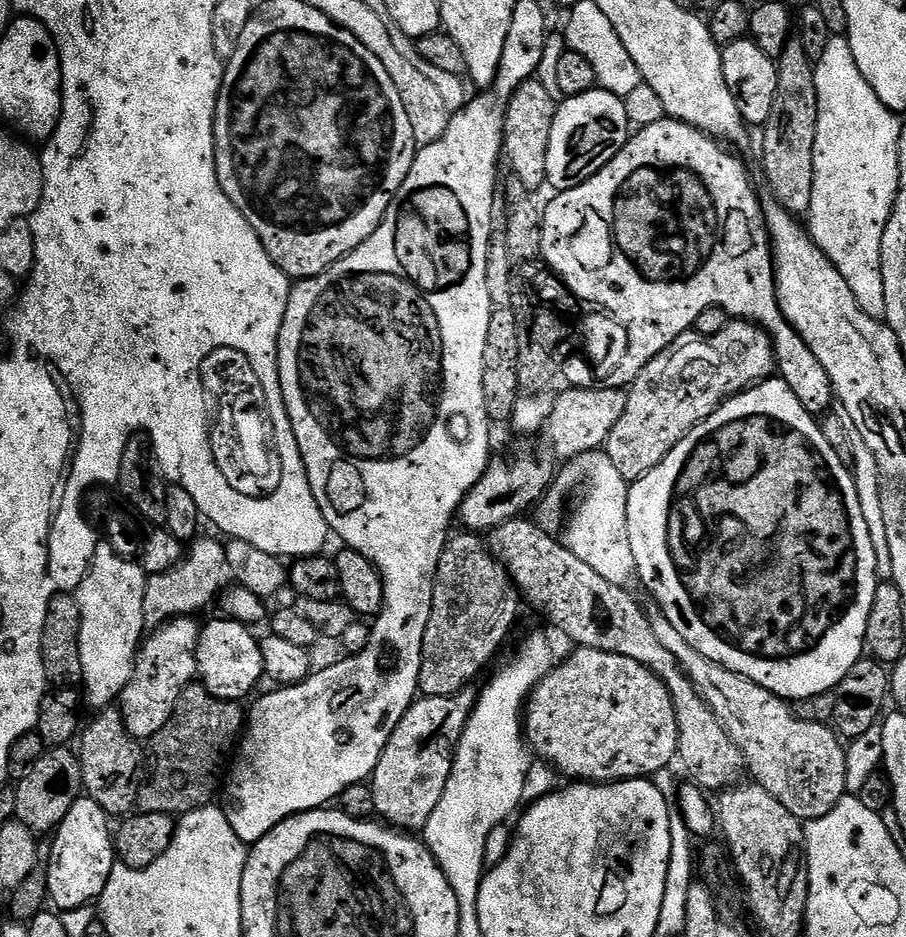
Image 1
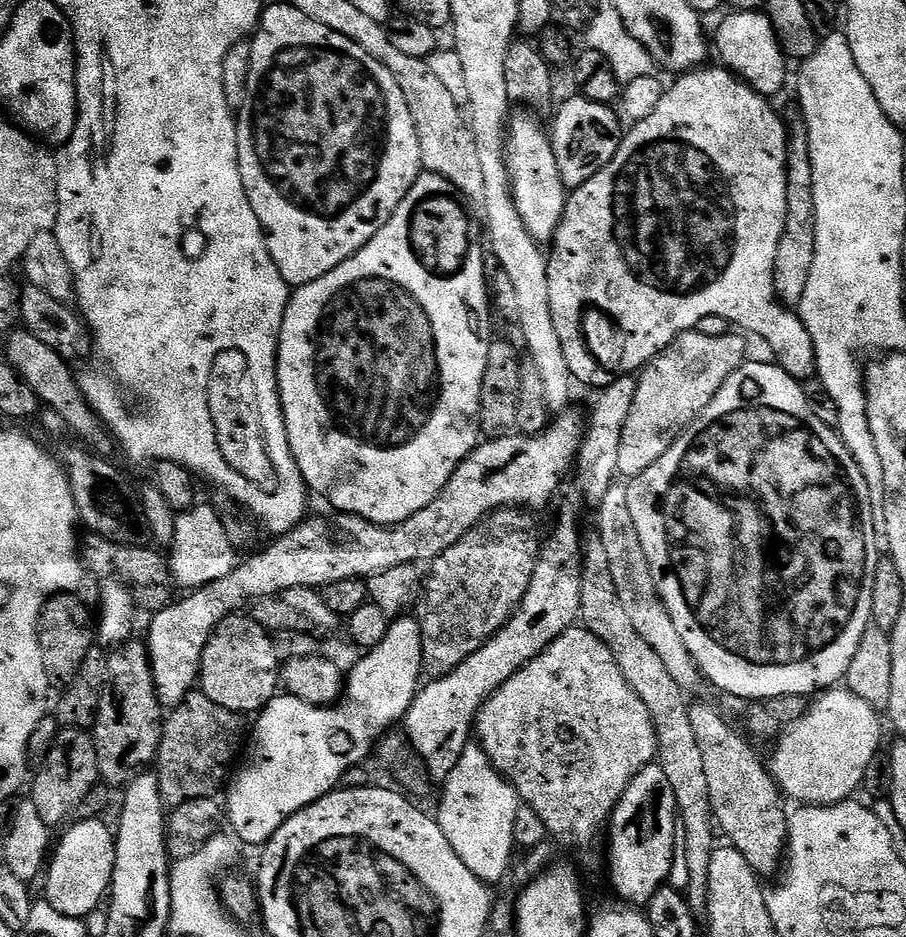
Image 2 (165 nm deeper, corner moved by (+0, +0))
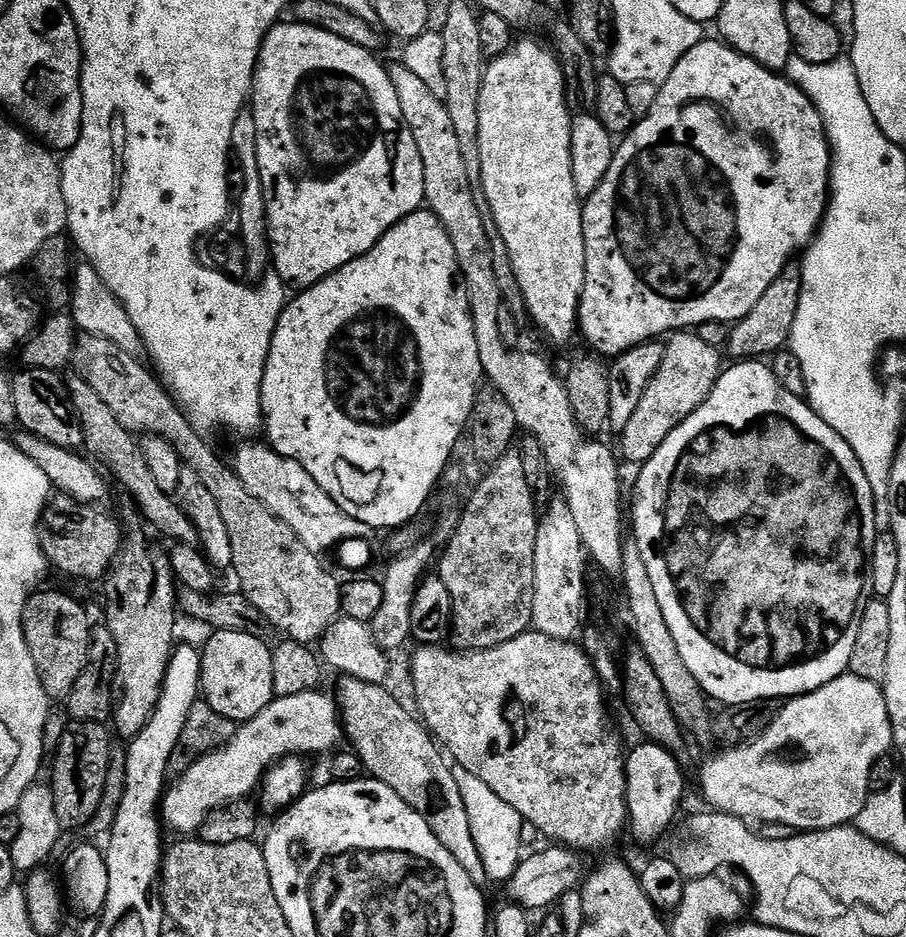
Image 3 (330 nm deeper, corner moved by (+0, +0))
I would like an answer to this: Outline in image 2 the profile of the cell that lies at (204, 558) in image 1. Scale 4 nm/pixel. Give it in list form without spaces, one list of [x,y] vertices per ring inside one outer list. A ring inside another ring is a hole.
[[[197,502],[191,508],[177,515],[170,551],[167,553],[166,559],[168,567],[172,569],[173,581],[176,581],[179,587],[181,584],[184,590],[195,590],[206,586],[210,582],[214,582],[218,578],[222,578],[226,574],[233,572],[238,563],[238,549],[233,544],[232,539],[228,537],[228,531],[224,528],[221,513],[216,513],[210,505],[203,504],[203,502]]]

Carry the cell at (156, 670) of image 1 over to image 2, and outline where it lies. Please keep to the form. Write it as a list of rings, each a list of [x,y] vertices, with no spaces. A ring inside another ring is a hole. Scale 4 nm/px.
[[[561,411],[548,428],[536,436],[500,434],[477,444],[458,470],[454,470],[438,498],[400,524],[385,526],[361,516],[340,514],[335,517],[336,524],[348,535],[348,541],[339,544],[326,521],[305,518],[284,536],[275,537],[265,552],[249,560],[241,559],[233,572],[189,591],[181,600],[180,597],[173,599],[151,617],[152,625],[146,635],[160,703],[171,710],[197,687],[202,654],[208,640],[229,616],[243,609],[240,608],[243,604],[249,605],[264,596],[287,593],[289,588],[319,590],[342,578],[367,578],[391,567],[416,564],[420,560],[431,562],[450,550],[454,542],[484,517],[501,508],[537,510],[546,507],[559,490],[564,475],[573,471],[580,446],[584,443],[585,421],[582,418],[580,421],[579,414],[572,411]]]

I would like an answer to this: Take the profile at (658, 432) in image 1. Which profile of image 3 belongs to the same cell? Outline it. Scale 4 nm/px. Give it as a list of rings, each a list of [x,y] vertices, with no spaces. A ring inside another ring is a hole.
[[[677,330],[667,337],[662,362],[658,366],[654,378],[646,386],[646,394],[642,394],[642,402],[638,402],[638,410],[634,410],[630,422],[626,422],[626,426],[619,433],[620,448],[630,463],[636,464],[635,466],[643,466],[656,453],[658,446],[662,446],[662,442],[666,442],[670,430],[677,428],[690,413],[698,410],[698,406],[702,406],[702,402],[712,392],[712,388],[721,374],[720,354],[717,348],[702,342],[700,335],[692,330]]]

